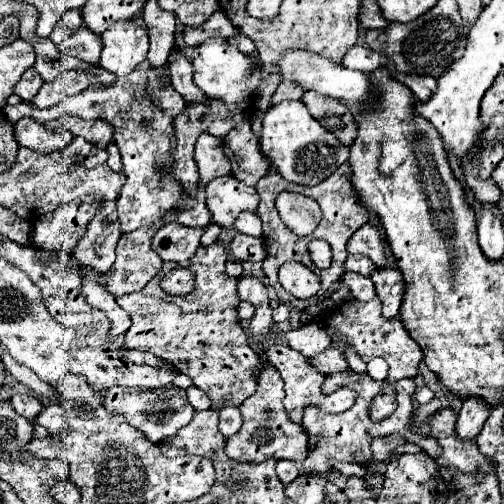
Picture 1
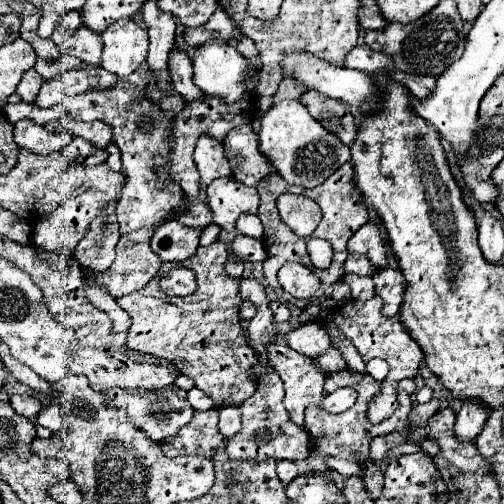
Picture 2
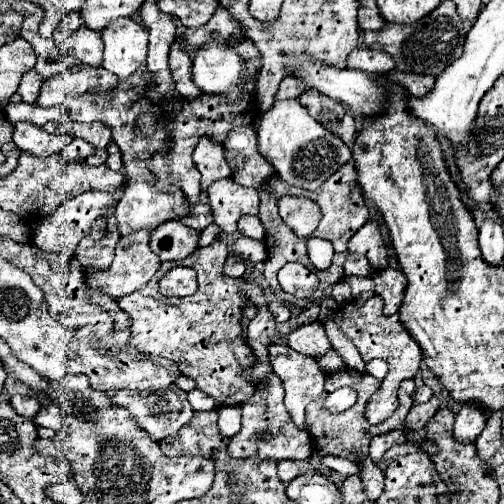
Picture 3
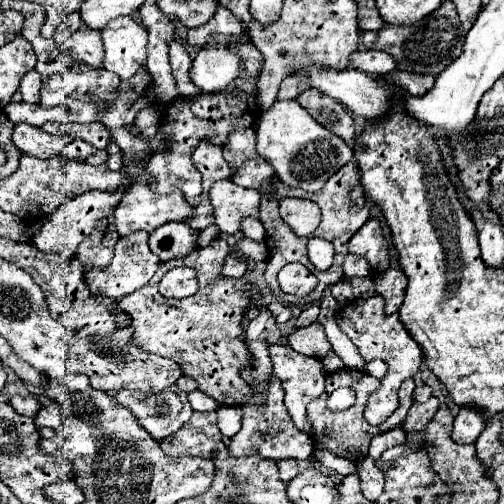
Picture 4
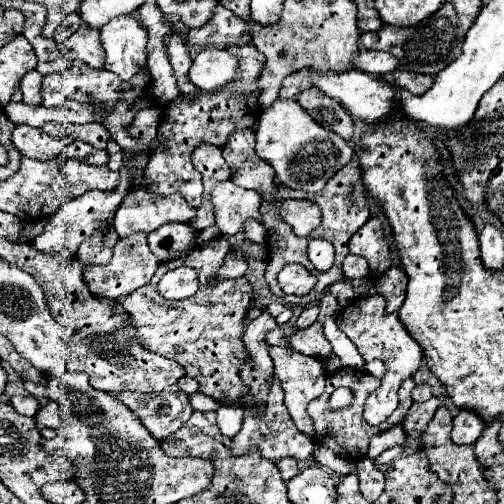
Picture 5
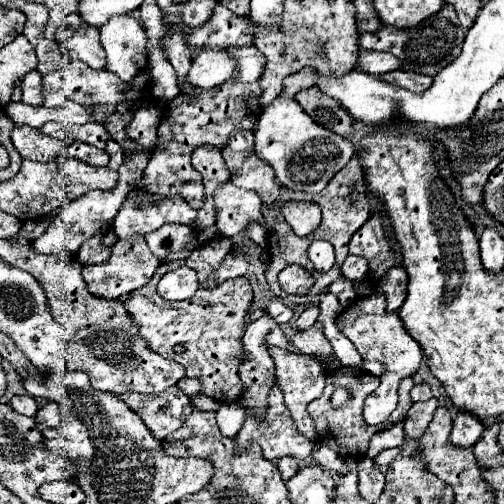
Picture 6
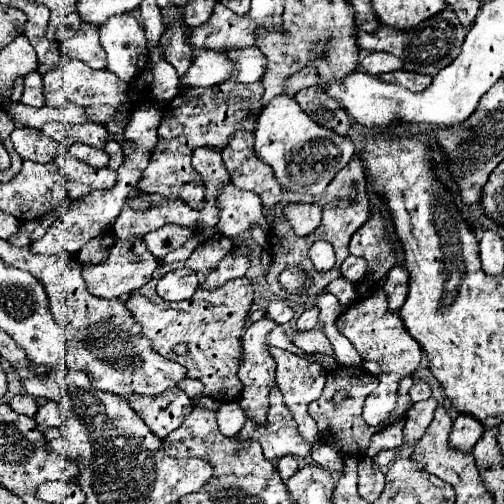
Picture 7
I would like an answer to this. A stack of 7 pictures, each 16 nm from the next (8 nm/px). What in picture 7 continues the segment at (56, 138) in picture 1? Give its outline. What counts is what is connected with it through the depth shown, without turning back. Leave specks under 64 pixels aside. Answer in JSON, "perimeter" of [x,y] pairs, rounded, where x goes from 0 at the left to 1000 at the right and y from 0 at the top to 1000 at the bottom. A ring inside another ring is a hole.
{"perimeter":[[[32,254],[20,270],[32,302],[44,317],[63,317],[79,325],[95,325],[107,317],[111,302],[119,298],[119,286],[111,278],[99,278],[71,254]]]}

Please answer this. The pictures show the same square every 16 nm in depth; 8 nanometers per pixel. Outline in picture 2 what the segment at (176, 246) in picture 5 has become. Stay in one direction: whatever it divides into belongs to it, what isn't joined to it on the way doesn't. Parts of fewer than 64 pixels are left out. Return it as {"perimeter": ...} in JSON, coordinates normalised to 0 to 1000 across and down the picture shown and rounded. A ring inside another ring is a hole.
{"perimeter":[[[341,437],[341,440],[317,444],[317,452],[306,456],[298,488],[325,520],[365,520],[389,500],[397,464],[401,456],[373,452]]]}

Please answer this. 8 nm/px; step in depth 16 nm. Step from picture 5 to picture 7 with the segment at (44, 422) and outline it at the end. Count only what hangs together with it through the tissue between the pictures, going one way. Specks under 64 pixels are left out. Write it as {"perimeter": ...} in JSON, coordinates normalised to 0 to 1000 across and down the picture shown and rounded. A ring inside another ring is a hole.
{"perimeter":[[[95,794],[87,806],[79,806],[67,829],[71,829],[79,849],[95,849],[95,845],[123,849],[127,845],[127,829],[123,829],[123,821],[115,813],[115,798],[107,798],[107,794]]]}

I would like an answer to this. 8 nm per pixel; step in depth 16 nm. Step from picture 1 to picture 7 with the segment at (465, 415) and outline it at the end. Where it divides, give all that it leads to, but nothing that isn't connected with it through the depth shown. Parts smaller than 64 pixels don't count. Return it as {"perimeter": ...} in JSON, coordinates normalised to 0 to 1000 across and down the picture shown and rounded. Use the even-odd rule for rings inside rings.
{"perimeter":[[[909,825],[901,833],[901,845],[897,845],[889,873],[893,873],[897,889],[917,893],[917,897],[933,897],[944,885],[944,877],[952,873],[956,861],[960,861],[960,849],[956,849],[956,841],[948,841],[944,829]]]}

